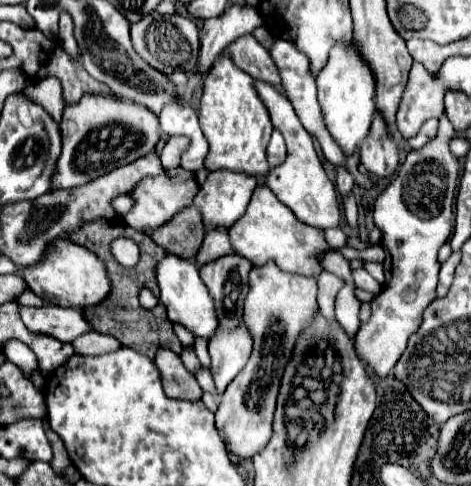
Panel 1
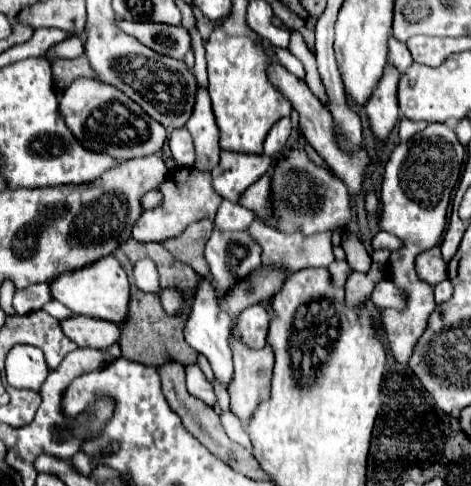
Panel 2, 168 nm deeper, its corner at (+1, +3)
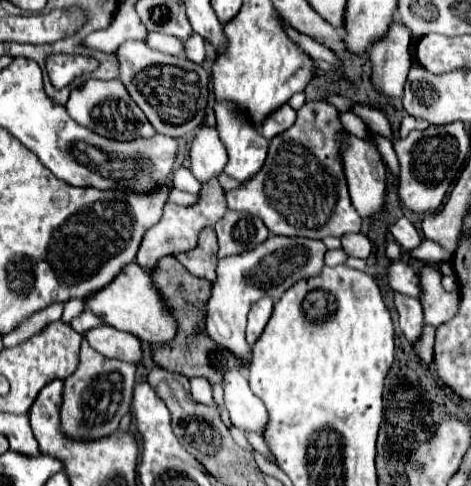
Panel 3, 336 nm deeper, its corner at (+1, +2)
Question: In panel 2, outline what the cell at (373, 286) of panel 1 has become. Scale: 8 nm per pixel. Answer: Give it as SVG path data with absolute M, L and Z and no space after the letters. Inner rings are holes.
M343 232L341 238L343 238L341 246L343 246L345 254L347 254L347 264L351 266L351 270L363 272L363 274L369 272L369 268L371 268L371 256L365 250L365 246L359 242L359 238L353 236L353 234L349 234L349 232Z

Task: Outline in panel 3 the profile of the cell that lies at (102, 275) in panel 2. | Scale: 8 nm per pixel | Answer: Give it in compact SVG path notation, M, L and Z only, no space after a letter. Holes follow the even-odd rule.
M131 263L131 267L125 267L123 275L113 279L113 283L109 283L103 291L91 295L87 299L87 307L97 317L101 317L107 325L113 325L115 329L133 333L141 341L147 341L153 345L165 345L177 333L175 317L171 315L171 309L167 307L163 295L155 287L151 273L141 269L137 263Z

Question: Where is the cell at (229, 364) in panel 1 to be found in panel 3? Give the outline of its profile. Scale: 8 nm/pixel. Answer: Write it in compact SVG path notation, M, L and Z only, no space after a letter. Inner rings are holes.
M263 297L251 307L249 317L247 317L247 343L249 343L249 347L253 347L253 343L263 333L271 313L273 313L273 299L271 297Z

